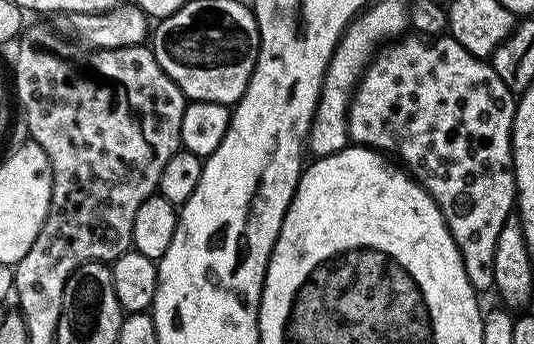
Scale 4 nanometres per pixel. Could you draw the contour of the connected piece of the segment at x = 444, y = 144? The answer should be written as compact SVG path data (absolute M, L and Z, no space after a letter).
M407 37L399 38L397 41L391 42L385 49L379 50L375 54L374 58L370 61L370 66L366 68L365 73L362 75L362 79L358 82L357 87L354 89L354 94L350 101L350 112L346 114L346 124L350 130L349 138L353 140L355 144L363 147L373 147L375 151L379 153L389 153L391 156L397 157L404 164L405 170L409 172L413 178L417 179L418 183L422 188L427 191L430 196L434 198L434 204L438 206L442 211L442 216L446 222L446 227L452 233L452 237L456 241L456 245L462 251L462 260L464 261L464 269L468 273L468 281L474 286L474 290L479 293L488 292L494 286L494 254L496 253L496 241L500 237L500 229L504 229L506 220L511 218L512 212L516 207L516 188L514 186L514 157L512 154L512 136L514 133L514 108L516 106L516 95L515 92L508 89L508 85L504 85L504 81L500 81L500 77L496 77L493 67L490 66L489 62L485 59L477 59L475 55L470 55L468 49L464 49L464 45L460 45L455 39L449 37L438 37L433 40L434 47L429 47L427 40L422 37L413 37L414 39L406 39Z

